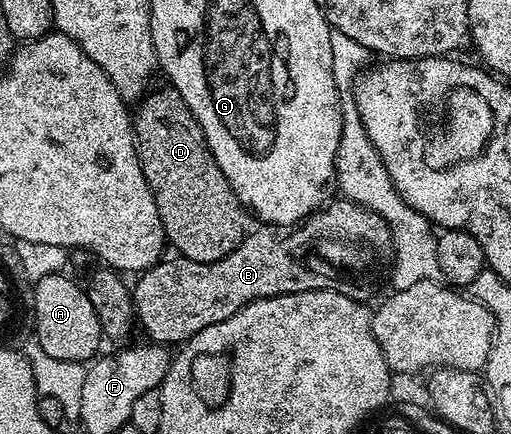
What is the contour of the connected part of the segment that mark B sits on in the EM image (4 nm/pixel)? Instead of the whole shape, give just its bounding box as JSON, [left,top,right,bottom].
[133,199,391,347]

